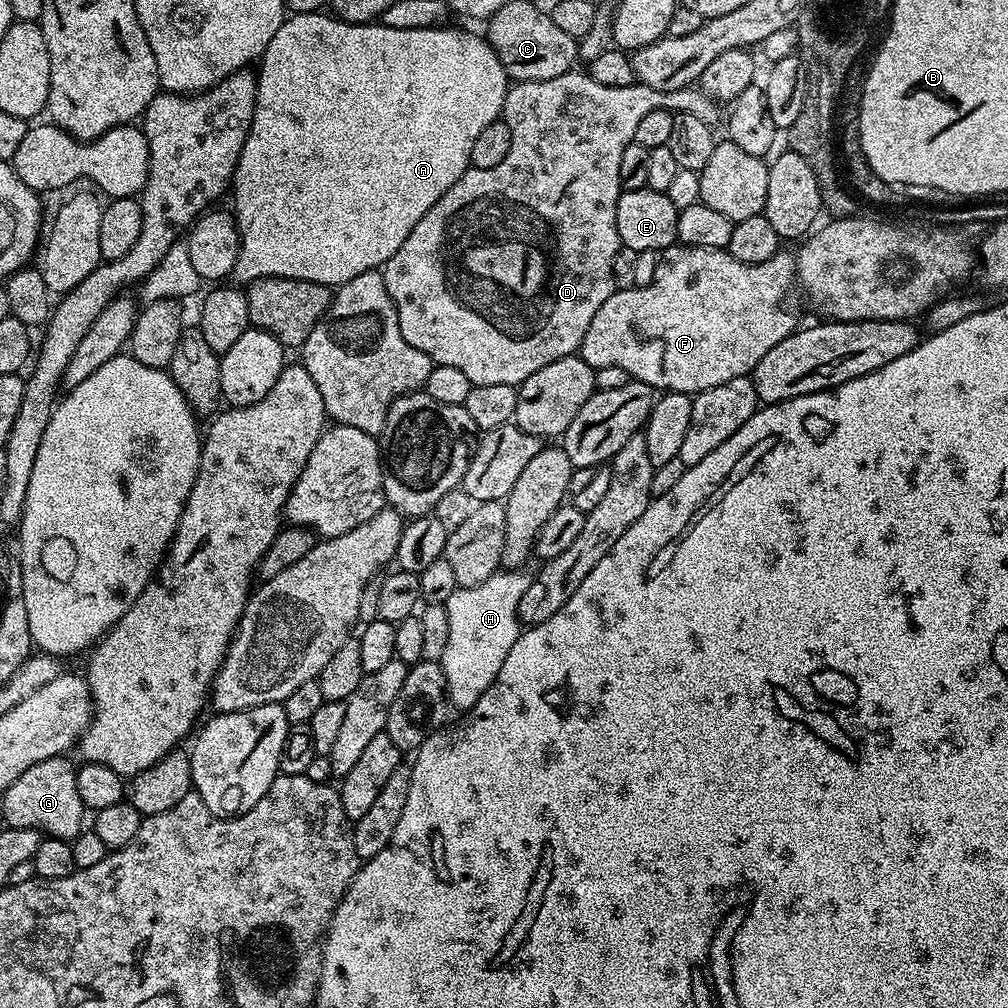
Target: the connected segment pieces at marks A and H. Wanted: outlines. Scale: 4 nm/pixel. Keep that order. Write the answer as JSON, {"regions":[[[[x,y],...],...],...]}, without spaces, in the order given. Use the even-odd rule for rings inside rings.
{"regions":[[[[323,11],[289,15],[282,26],[278,26],[278,34],[270,38],[259,61],[254,118],[230,185],[231,195],[236,195],[234,219],[240,230],[240,253],[236,259],[235,275],[247,278],[281,276],[339,286],[358,274],[379,269],[392,257],[394,250],[406,242],[410,230],[418,226],[426,210],[430,210],[430,206],[434,206],[434,202],[438,202],[438,198],[442,198],[442,194],[454,186],[458,177],[468,171],[474,138],[478,138],[478,134],[490,126],[490,122],[501,119],[504,111],[510,77],[483,35],[475,36],[472,32],[463,32],[453,26],[398,30],[382,22],[348,24],[335,15],[324,15]]],[[[501,570],[495,572],[480,588],[457,588],[447,602],[450,618],[450,639],[439,664],[444,667],[448,698],[453,709],[467,710],[474,707],[478,698],[498,678],[510,646],[522,634],[520,619],[516,617],[518,602],[526,594],[530,579],[524,570]]]]}

